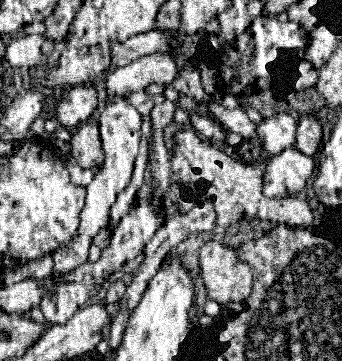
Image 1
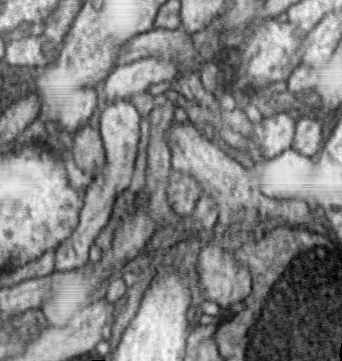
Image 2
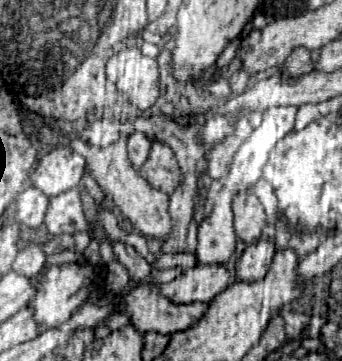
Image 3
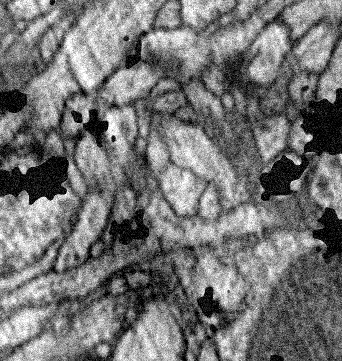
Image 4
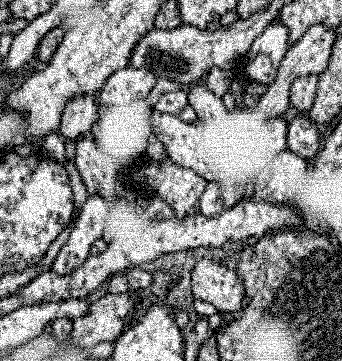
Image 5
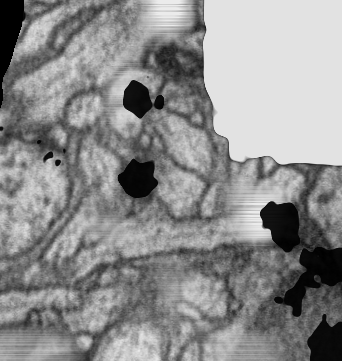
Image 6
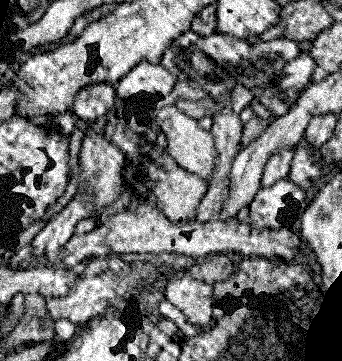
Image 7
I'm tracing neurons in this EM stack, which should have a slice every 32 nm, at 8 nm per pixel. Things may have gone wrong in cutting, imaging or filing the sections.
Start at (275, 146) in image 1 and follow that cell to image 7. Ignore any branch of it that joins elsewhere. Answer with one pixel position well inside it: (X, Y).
(277, 169)

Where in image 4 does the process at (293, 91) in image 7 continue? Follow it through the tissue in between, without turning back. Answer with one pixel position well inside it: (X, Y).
(261, 66)

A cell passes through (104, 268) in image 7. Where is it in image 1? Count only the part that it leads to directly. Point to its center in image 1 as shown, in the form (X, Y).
(116, 291)

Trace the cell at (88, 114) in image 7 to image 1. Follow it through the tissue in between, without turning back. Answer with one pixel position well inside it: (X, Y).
(74, 107)

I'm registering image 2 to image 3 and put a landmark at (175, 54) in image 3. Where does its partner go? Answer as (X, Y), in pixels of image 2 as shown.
(183, 306)

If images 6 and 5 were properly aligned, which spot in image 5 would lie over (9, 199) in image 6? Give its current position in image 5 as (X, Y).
(12, 216)

